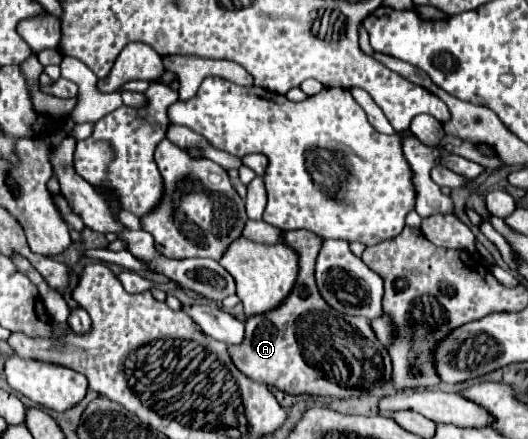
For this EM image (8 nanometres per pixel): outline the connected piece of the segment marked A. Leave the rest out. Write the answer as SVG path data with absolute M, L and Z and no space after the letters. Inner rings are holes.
M289 230L283 240L299 252L297 282L289 298L277 310L253 316L245 322L245 342L241 346L229 346L229 356L237 370L249 380L275 386L287 394L327 396L335 400L369 394L373 386L389 382L391 358L387 348L381 346L373 334L369 320L333 310L315 286L315 258L323 238L311 230ZM297 330L303 330L303 350L297 340Z

